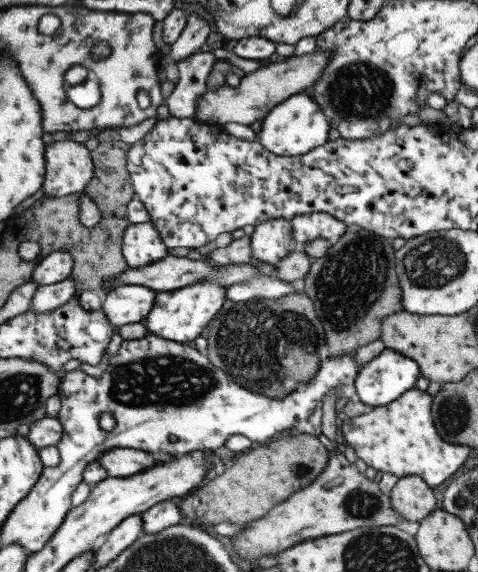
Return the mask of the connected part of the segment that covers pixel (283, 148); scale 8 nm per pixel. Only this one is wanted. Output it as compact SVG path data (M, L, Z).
M301 92L280 102L262 118L257 140L263 149L277 156L298 156L325 144L329 140L329 129L329 121L317 101L309 94Z

